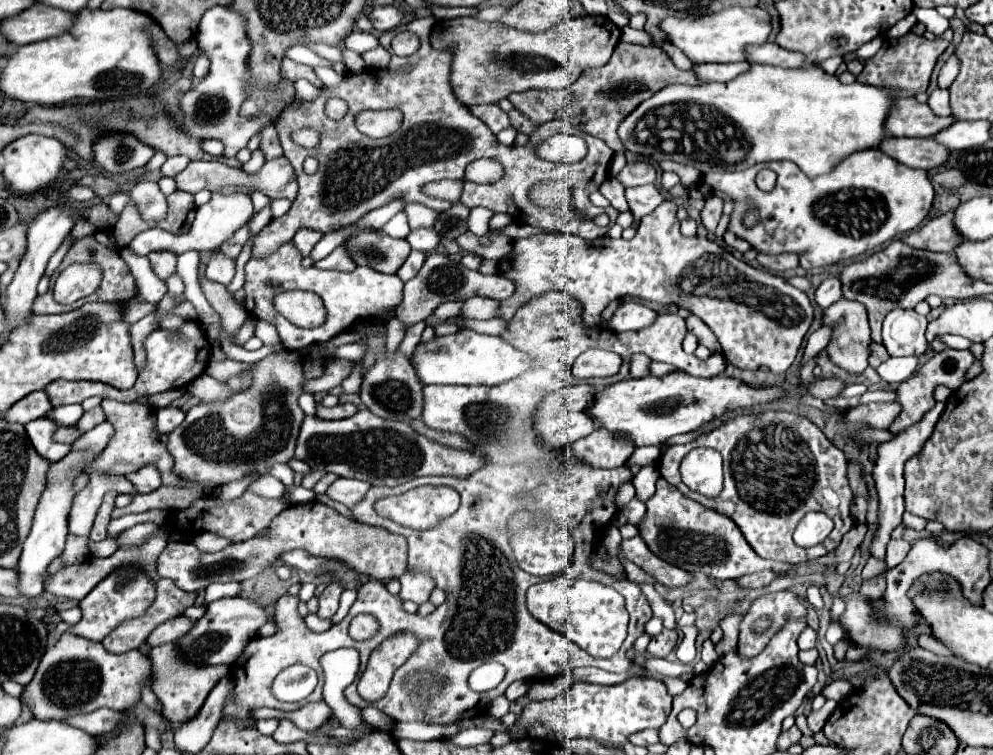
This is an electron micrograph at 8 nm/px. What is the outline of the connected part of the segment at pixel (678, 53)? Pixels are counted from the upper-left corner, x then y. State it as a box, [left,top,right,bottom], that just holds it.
[659,44,695,70]

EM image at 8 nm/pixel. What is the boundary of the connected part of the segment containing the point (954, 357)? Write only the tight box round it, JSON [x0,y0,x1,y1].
[889,348,975,432]

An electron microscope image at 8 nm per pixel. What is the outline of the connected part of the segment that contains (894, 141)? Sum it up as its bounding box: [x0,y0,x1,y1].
[881,138,949,168]

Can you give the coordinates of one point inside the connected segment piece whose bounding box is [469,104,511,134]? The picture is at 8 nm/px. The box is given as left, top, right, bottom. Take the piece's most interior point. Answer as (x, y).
(493, 116)

